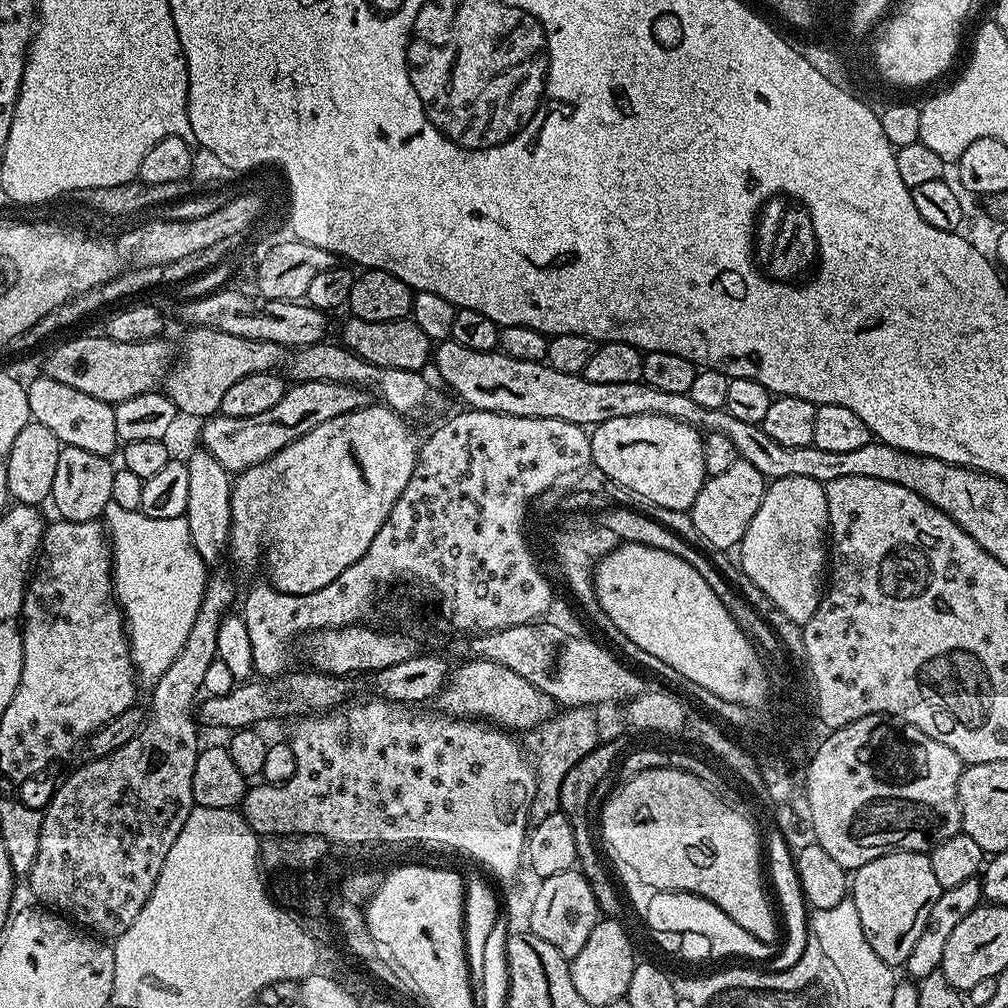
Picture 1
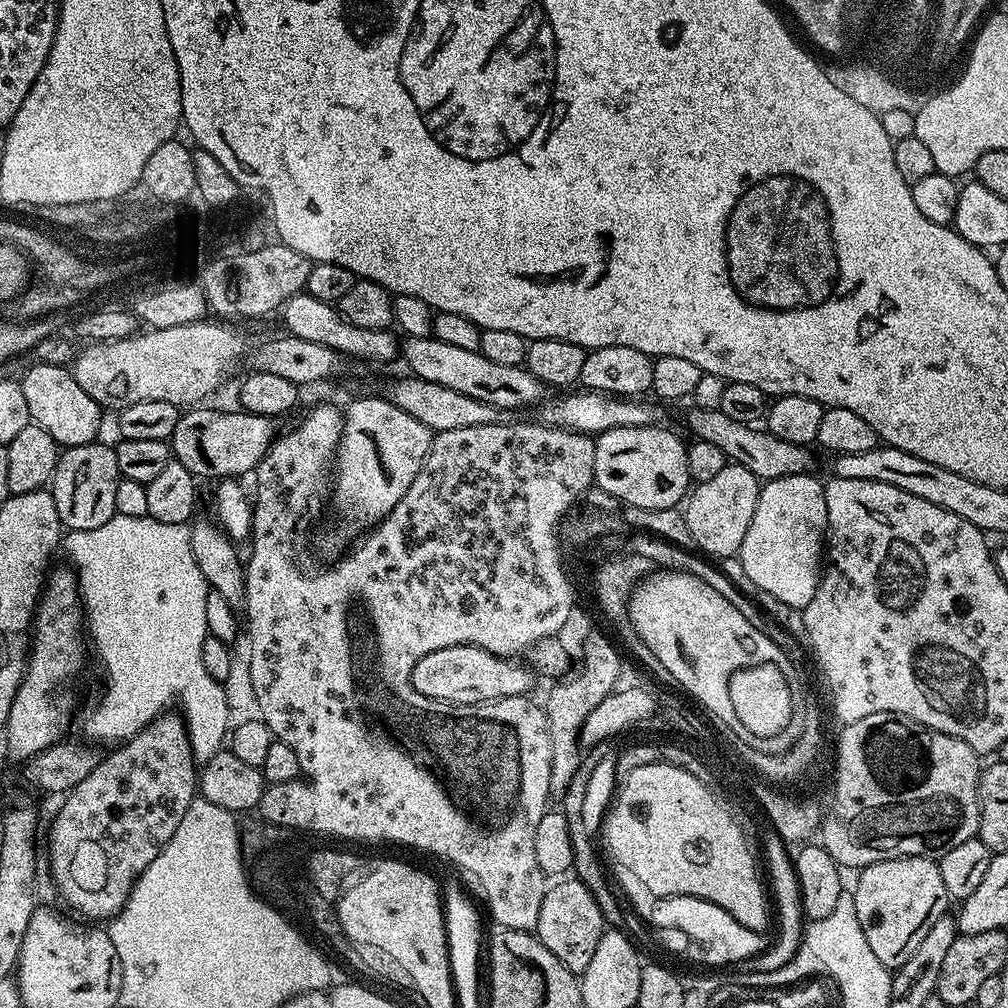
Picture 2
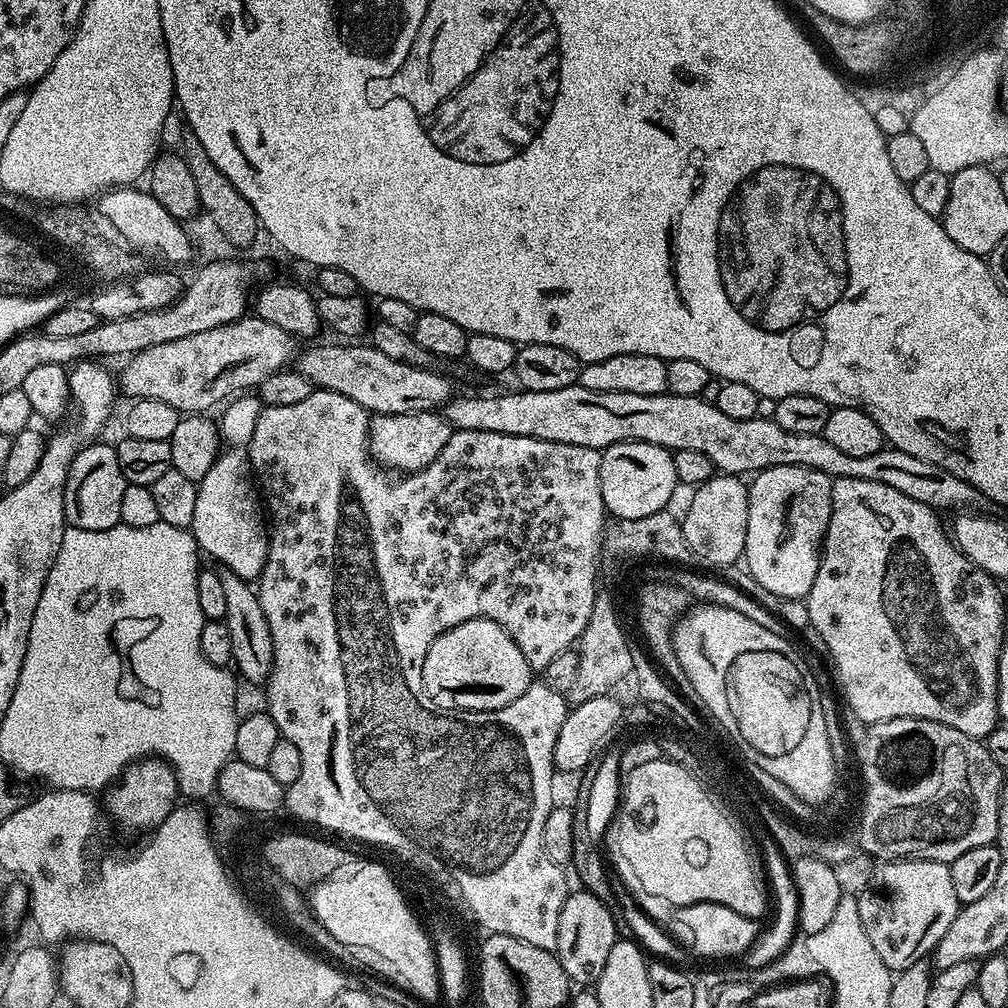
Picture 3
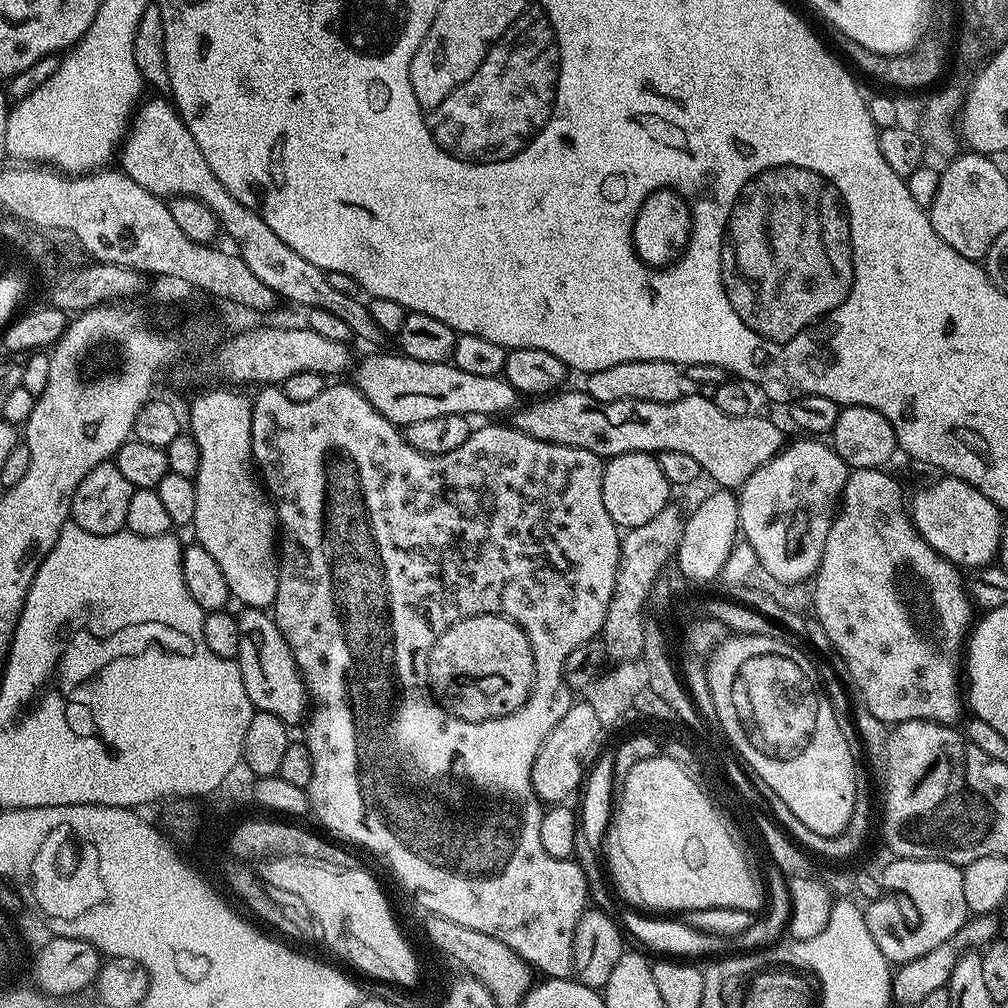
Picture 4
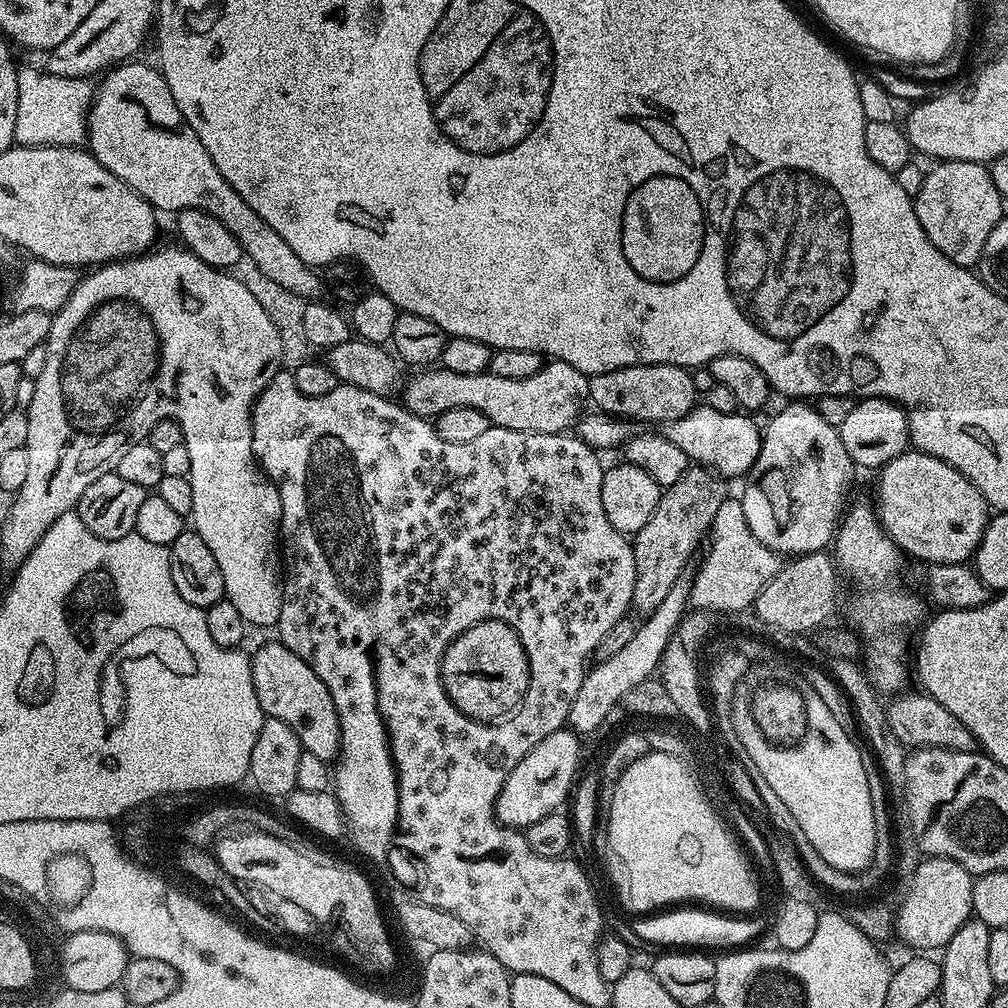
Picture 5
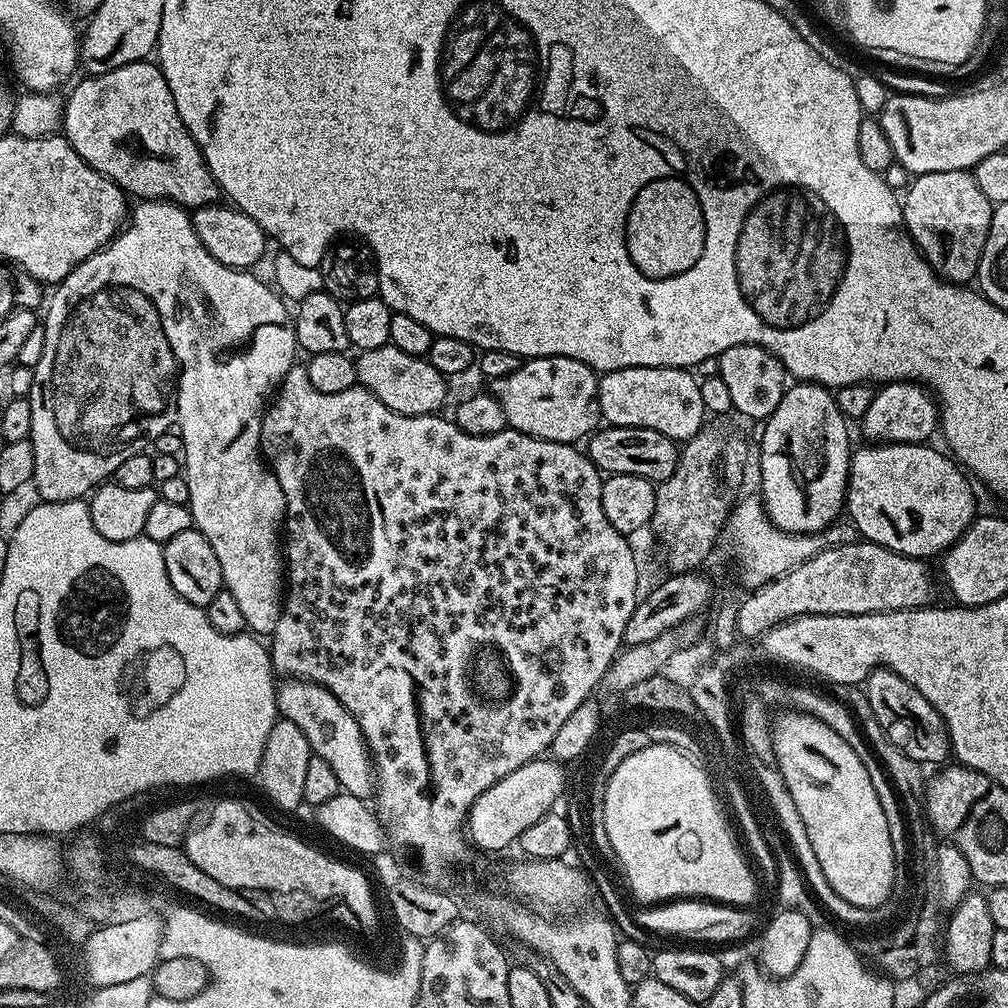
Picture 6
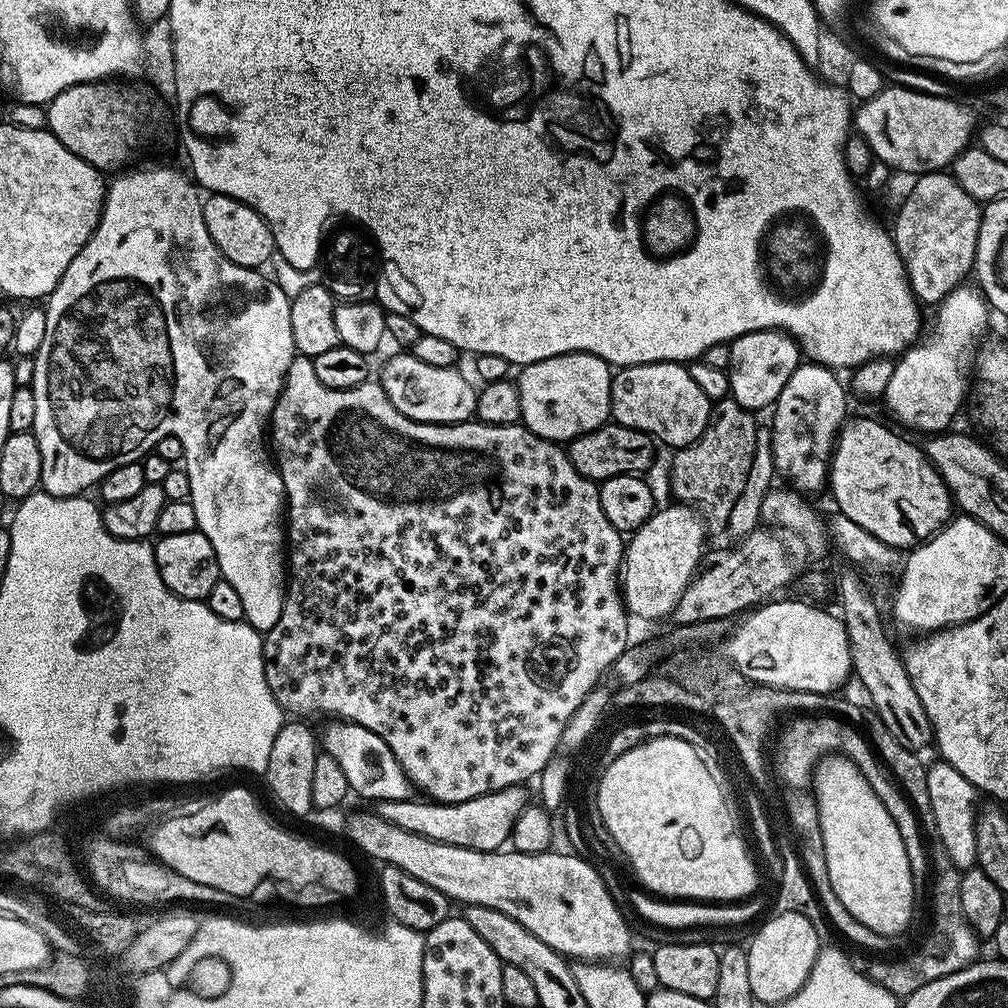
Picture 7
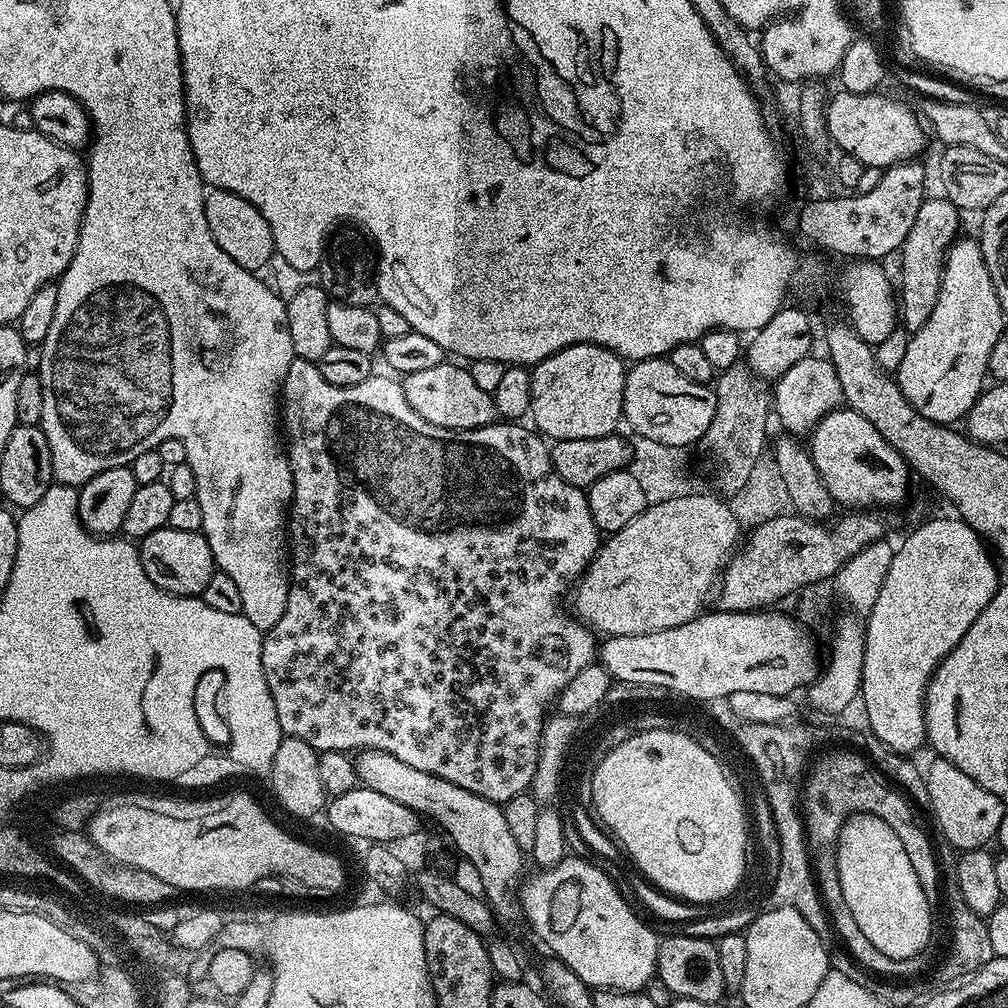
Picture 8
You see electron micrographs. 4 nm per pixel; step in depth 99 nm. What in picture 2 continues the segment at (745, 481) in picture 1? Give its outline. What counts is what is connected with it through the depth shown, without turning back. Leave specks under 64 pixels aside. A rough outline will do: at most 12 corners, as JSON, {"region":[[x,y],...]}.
{"region":[[729,462],[682,511],[705,557],[735,557],[761,487]]}

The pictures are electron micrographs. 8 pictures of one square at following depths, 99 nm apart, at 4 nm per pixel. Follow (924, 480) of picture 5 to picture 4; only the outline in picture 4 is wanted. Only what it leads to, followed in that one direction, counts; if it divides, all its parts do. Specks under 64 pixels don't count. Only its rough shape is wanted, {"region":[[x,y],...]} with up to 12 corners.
{"region":[[953,476],[910,496],[918,534],[961,570],[1000,555],[1002,513]]}

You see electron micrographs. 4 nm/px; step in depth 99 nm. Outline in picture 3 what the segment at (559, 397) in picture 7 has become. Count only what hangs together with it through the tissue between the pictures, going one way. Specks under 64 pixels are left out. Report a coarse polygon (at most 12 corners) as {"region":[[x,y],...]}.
{"region":[[368,342],[303,349],[294,367],[369,414],[440,410],[437,370]]}

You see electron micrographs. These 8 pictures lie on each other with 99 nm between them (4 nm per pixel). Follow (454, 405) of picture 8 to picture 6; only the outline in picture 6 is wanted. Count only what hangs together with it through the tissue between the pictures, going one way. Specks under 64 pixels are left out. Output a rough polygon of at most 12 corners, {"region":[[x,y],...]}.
{"region":[[391,342],[360,352],[357,385],[403,416],[431,416],[449,381]]}

